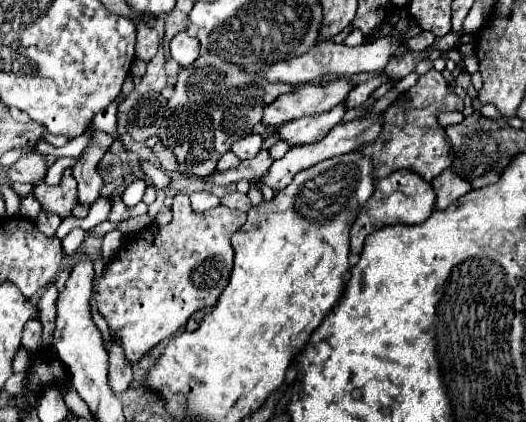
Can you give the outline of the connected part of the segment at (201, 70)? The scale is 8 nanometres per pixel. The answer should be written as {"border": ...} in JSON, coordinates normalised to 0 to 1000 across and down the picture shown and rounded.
{"border":[[[384,126],[361,159],[342,168],[297,320],[335,363],[350,410],[388,419],[407,410],[414,377],[437,358],[445,334],[479,315],[479,301],[498,287],[498,258],[551,216],[551,201],[513,197],[490,173],[441,154],[407,126]]]}

